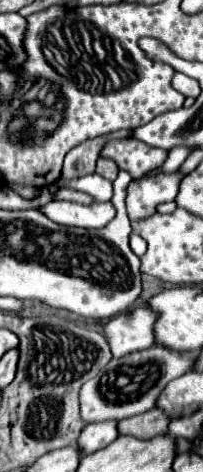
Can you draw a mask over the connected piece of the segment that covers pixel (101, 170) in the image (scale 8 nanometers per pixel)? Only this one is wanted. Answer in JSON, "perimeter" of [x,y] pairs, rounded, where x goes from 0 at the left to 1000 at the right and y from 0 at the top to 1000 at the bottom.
{"perimeter":[[[488,337],[488,341],[478,341],[478,358],[468,358],[478,371],[557,383],[557,379],[576,375],[576,362],[586,362],[586,358],[576,358],[576,350],[557,350],[557,341],[537,341],[537,337]]]}

